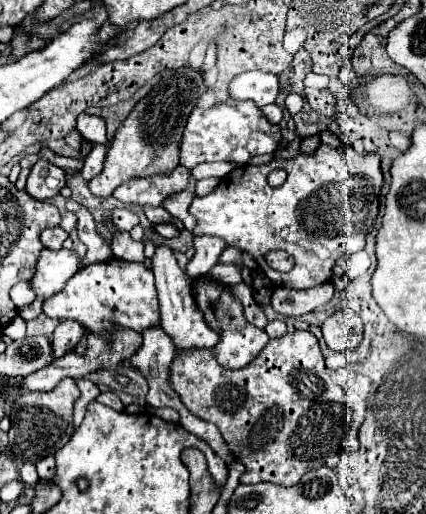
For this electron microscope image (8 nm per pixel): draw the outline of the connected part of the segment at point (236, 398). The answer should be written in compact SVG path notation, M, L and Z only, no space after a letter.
M296 330L270 340L266 350L242 370L224 370L224 366L216 362L214 350L180 350L170 364L170 386L192 414L220 428L234 458L246 466L240 478L242 484L272 482L278 486L294 486L306 472L324 466L332 452L340 452L350 424L362 424L370 378L348 368L330 370L324 364L318 340L310 332Z

